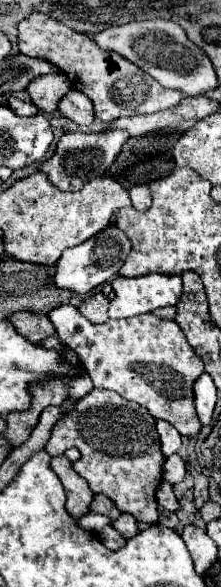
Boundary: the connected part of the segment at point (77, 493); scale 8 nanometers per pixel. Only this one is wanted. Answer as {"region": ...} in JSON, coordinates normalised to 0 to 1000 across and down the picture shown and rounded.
{"region":[[[290,775],[244,779],[235,782],[235,799],[271,813],[271,819],[299,833],[299,847],[308,847],[299,867],[308,867],[308,874],[335,884],[362,884],[362,881],[398,877],[425,840],[398,830],[398,823],[371,813],[353,813],[353,806],[326,799],[326,789],[308,785],[308,779],[290,779]]]}

